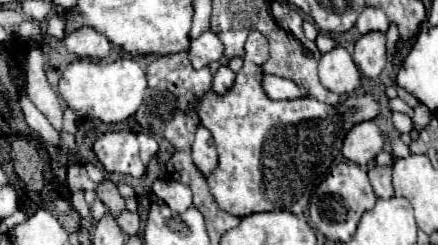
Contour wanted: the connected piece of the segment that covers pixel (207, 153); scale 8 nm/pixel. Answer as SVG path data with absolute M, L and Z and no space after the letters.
M199 125L193 141L193 163L201 171L201 175L209 177L213 169L217 167L217 147L211 137L211 131L203 125Z

